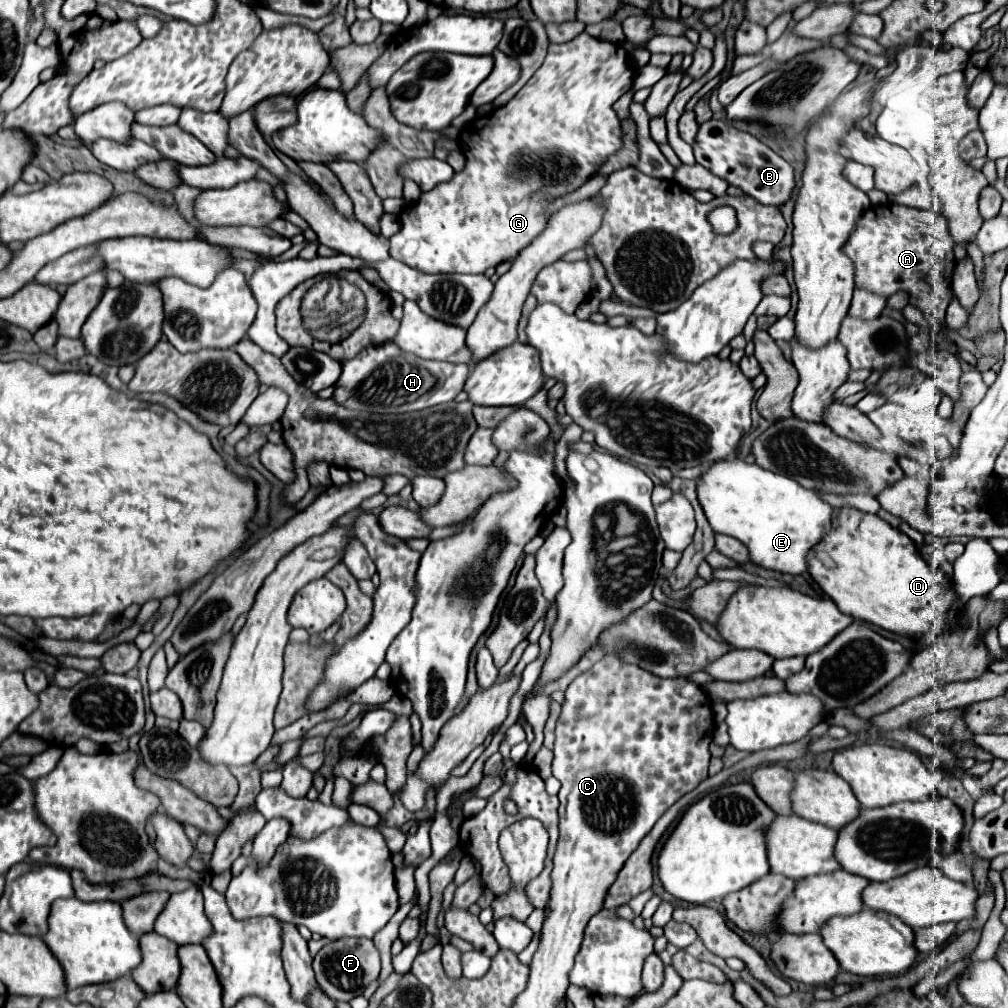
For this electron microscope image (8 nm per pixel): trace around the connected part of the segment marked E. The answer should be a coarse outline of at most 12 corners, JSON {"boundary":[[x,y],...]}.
{"boundary":[[740,457],[696,493],[714,533],[804,573],[832,529],[818,491]]}

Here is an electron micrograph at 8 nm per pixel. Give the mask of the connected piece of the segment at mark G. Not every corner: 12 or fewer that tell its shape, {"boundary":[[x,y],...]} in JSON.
{"boundary":[[580,33],[460,131],[390,257],[484,273],[620,149],[620,45]]}

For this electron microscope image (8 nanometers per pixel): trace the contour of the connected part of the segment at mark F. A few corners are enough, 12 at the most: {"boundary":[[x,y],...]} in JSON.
{"boundary":[[344,937],[312,961],[318,985],[350,1001],[378,977],[372,939]]}

